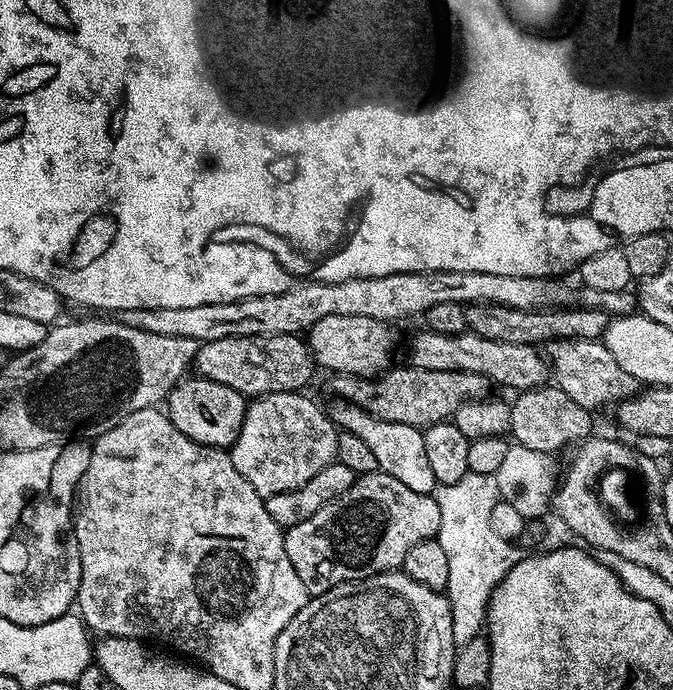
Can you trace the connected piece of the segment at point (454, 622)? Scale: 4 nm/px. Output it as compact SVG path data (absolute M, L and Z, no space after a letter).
M468 472L458 482L437 485L433 496L439 508L439 530L436 539L449 559L449 581L444 592L451 607L451 637L454 638L456 647L461 648L483 633L482 626L484 624L485 627L487 621L488 602L493 590L513 566L523 559L524 552L513 541L497 535L491 527L492 509L501 499L496 476Z

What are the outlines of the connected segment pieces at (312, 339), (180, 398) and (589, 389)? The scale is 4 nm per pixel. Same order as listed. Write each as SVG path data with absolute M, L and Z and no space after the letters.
M330 314L330 318L322 318L322 322L314 322L314 326L308 329L306 333L306 339L308 341L308 349L312 351L312 359L316 361L317 365L321 369L329 368L329 373L343 374L345 376L379 376L393 367L394 360L392 355L396 352L396 331L397 329L393 325L382 322L381 320L375 320L374 318L345 318L343 314Z
M197 375L174 385L166 401L170 422L174 422L174 426L186 434L186 438L225 450L231 449L232 443L238 438L247 409L246 397L238 394L238 390L230 390L230 386L222 386L222 382L210 382L204 376Z
M562 338L561 340L552 340L543 345L542 352L547 359L550 376L555 387L560 388L562 394L567 394L572 401L578 402L578 406L589 410L604 408L607 404L615 406L622 400L629 400L638 391L638 381L630 378L630 374L626 374L626 370L622 370L622 366L618 366L617 360L614 359L614 354L610 354L610 350L606 350L603 339Z

